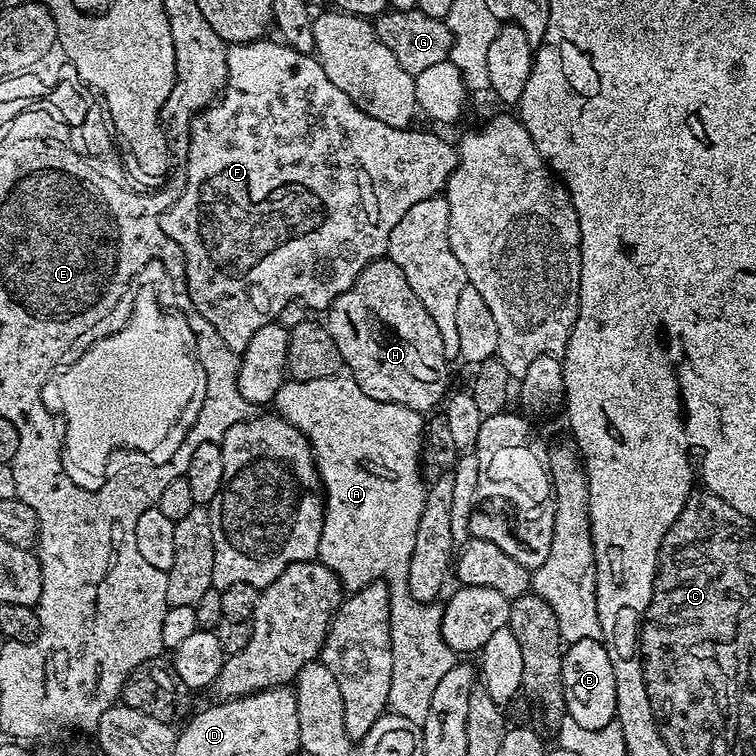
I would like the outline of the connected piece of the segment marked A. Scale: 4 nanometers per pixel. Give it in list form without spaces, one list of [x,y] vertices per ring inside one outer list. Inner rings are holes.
[[[344,374],[318,378],[317,380],[298,380],[289,379],[281,388],[280,393],[276,395],[274,401],[279,415],[283,416],[296,428],[300,429],[308,437],[309,444],[314,449],[316,457],[316,471],[322,477],[323,487],[326,489],[326,509],[324,512],[324,539],[321,543],[318,553],[320,563],[334,570],[334,574],[340,579],[341,585],[348,590],[357,590],[365,588],[368,584],[374,584],[380,581],[390,582],[390,610],[389,624],[392,625],[390,638],[392,639],[392,661],[394,670],[392,671],[392,681],[390,682],[390,698],[388,699],[388,708],[397,712],[402,718],[410,718],[410,722],[423,725],[426,714],[430,714],[430,702],[434,699],[434,689],[438,687],[438,682],[442,682],[442,677],[453,666],[458,663],[457,653],[452,651],[452,647],[444,640],[444,610],[439,603],[421,602],[410,591],[408,583],[408,564],[411,562],[412,551],[418,534],[418,524],[422,518],[424,509],[424,497],[426,495],[426,484],[420,481],[420,447],[421,450],[426,444],[426,420],[421,413],[413,408],[407,408],[401,404],[391,404],[370,398],[359,388],[355,380]]]

